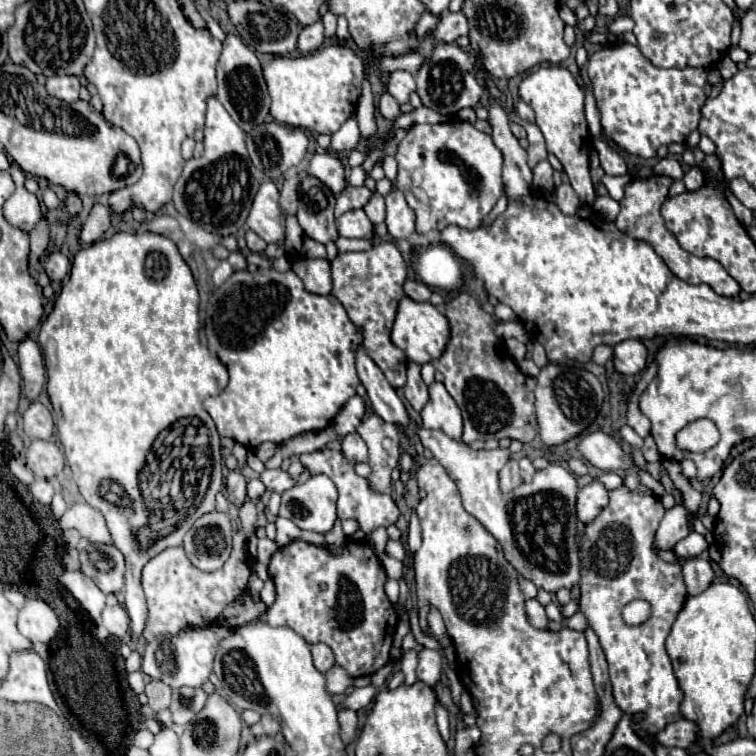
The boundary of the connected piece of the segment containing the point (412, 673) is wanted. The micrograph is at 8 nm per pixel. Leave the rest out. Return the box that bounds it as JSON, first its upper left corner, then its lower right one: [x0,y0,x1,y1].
[400,649,418,685]

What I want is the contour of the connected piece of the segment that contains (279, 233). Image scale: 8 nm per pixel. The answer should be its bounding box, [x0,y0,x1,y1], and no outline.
[246,181,284,243]

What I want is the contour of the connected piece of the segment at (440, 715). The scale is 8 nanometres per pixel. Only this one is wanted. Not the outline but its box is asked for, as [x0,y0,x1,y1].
[436,703,450,743]

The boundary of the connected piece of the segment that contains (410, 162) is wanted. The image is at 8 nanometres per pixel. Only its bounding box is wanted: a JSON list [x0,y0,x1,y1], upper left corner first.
[396,123,502,233]

